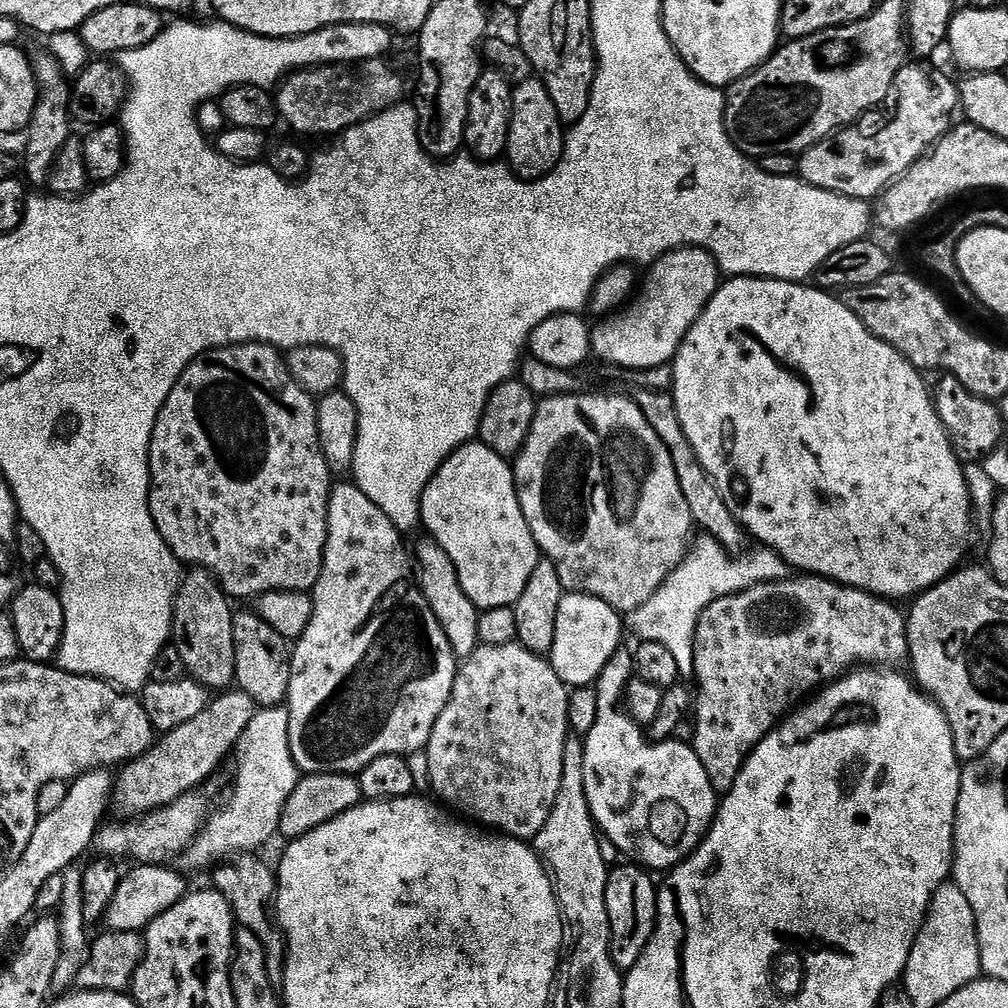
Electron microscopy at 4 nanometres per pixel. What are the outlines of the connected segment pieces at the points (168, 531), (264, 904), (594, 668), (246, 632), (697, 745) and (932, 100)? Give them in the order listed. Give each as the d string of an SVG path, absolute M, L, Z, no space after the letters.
M234 344L198 357L182 378L178 378L174 390L170 390L170 398L166 398L158 414L158 422L154 422L148 441L148 515L181 565L209 572L229 597L255 598L264 592L308 592L318 582L324 565L324 547L328 541L328 499L334 477L326 466L326 458L318 442L316 405L313 396L294 382L281 349L270 344Z
M237 854L229 856L211 873L215 891L232 907L232 915L241 928L250 930L262 944L266 954L266 974L270 982L277 986L284 983L284 933L280 931L274 919L274 901L276 899L276 874L273 865L259 860L256 854Z
M569 591L558 606L558 627L554 630L554 646L550 653L554 674L558 674L569 689L595 685L610 658L621 651L623 636L626 636L626 624L621 613L602 602L602 598Z
M255 610L248 612L237 611L232 617L234 626L234 670L236 671L235 687L239 691L250 694L250 698L255 702L257 709L279 708L287 701L288 687L290 686L290 674L292 673L292 648L278 630L270 626L270 622L262 622L262 618Z
M793 578L790 580L783 580L782 582L766 582L765 584L755 584L750 586L746 590L741 592L735 592L730 594L726 598L718 598L714 602L710 602L710 606L706 606L706 610L702 614L702 618L698 622L696 627L696 633L694 634L694 717L696 716L696 733L690 737L690 743L692 749L698 754L698 758L702 762L702 766L706 770L706 778L710 778L710 786L714 786L714 790L718 794L729 792L734 786L734 782L738 778L740 768L748 761L750 753L756 749L756 747L762 743L764 739L772 732L773 728L777 724L781 723L803 701L805 698L811 697L817 690L829 685L834 680L839 680L841 676L861 667L861 666L879 666L882 668L895 669L900 666L900 663L905 663L908 660L908 622L903 611L899 612L897 605L891 600L883 599L879 596L872 596L868 592L864 592L861 588L846 588L842 584L837 584L835 580L826 580L823 578Z
M908 62L902 70L898 70L894 89L896 113L885 128L878 129L865 140L856 140L857 129L852 126L833 132L822 142L799 153L799 179L818 190L849 196L852 200L872 202L895 180L906 175L917 160L923 160L932 145L953 127L952 115L957 115L960 103L957 81L952 81L946 73L936 68L927 68L924 64L927 63Z

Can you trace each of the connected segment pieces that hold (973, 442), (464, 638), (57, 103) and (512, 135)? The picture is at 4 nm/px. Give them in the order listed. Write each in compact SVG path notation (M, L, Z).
M928 370L923 373L924 385L932 396L932 405L936 408L938 418L946 430L950 440L950 446L954 454L959 458L960 463L980 464L994 449L1000 441L1005 439L1006 421L1002 418L999 407L991 400L983 400L975 396L958 378L935 370Z
M423 538L414 548L414 575L416 585L420 587L420 593L426 598L434 618L442 626L446 638L450 642L453 654L457 658L467 658L474 654L474 650L480 647L481 642L478 638L478 618L480 612L474 602L462 590L458 582L458 570L450 562L446 550L438 546L438 542L431 538Z
M48 50L31 53L32 73L36 83L36 101L34 102L34 114L30 118L22 139L24 144L24 164L22 160L22 172L28 175L27 183L47 185L48 176L56 165L58 154L68 144L73 135L74 121L70 111L72 106L72 89L69 79L66 77L58 58L52 56Z
M533 78L515 85L512 89L512 117L508 123L508 150L506 163L522 180L540 180L548 176L564 153L565 125L560 123L558 110L554 110L554 101L550 99L550 90L546 90L539 78Z

